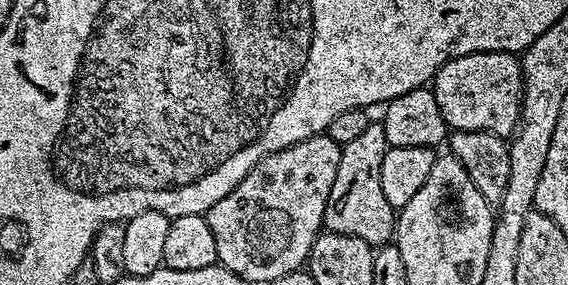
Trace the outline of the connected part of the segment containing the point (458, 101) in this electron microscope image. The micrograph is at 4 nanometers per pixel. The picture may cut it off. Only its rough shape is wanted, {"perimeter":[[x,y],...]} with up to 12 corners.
{"perimeter":[[452,58],[432,91],[451,129],[513,137],[521,59]]}

